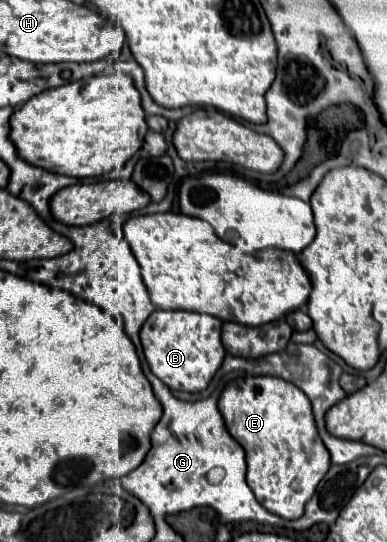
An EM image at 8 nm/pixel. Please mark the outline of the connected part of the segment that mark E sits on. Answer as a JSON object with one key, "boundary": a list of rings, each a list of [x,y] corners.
{"boundary":[[[240,377],[218,399],[228,433],[244,447],[248,485],[258,503],[282,519],[298,519],[330,467],[330,453],[318,437],[310,401],[280,377]]]}

